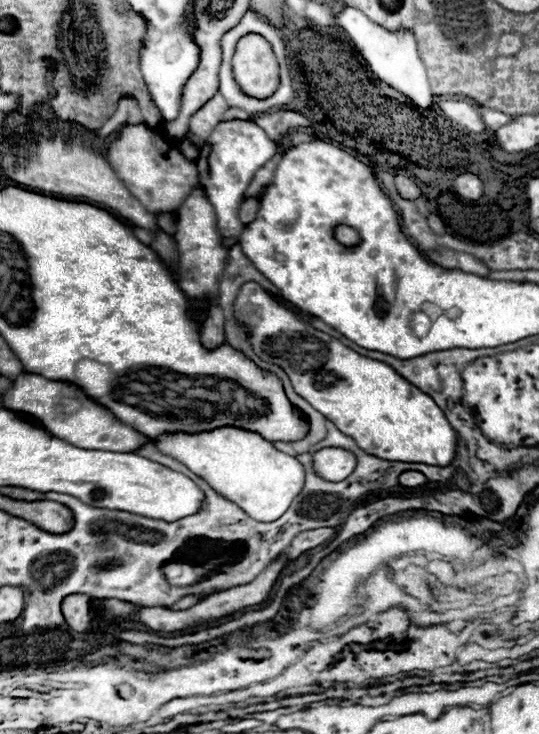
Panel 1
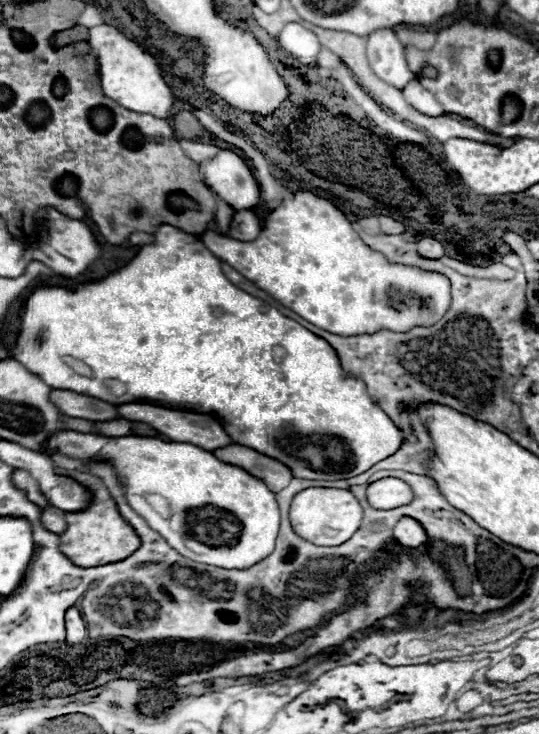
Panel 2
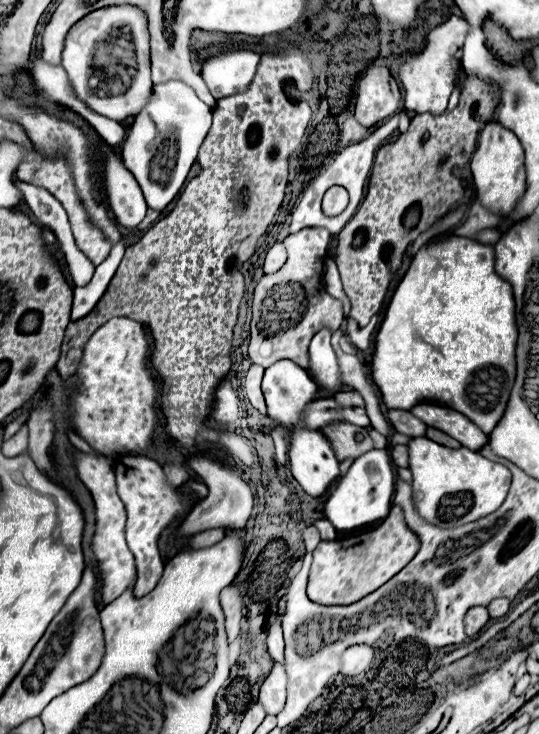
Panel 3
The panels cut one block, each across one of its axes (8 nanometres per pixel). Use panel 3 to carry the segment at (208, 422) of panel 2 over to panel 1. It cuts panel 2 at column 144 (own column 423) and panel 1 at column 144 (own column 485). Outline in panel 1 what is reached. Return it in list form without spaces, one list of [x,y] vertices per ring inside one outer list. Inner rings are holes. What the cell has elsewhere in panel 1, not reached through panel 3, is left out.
[[[24,374],[12,384],[12,390],[4,396],[4,408],[14,412],[24,412],[30,418],[36,418],[42,422],[42,426],[68,440],[74,446],[90,448],[90,450],[122,450],[132,452],[144,444],[150,442],[150,438],[132,426],[120,422],[112,412],[100,404],[96,404],[92,398],[88,398],[76,384],[72,382],[52,382],[38,374]]]

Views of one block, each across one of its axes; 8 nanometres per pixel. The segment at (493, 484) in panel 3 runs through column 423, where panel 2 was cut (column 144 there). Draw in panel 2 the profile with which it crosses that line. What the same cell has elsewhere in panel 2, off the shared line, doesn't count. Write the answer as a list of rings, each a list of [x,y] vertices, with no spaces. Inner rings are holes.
[[[70,430],[52,436],[50,448],[88,462],[108,458],[106,462],[114,466],[126,482],[130,506],[144,516],[148,526],[172,544],[174,550],[190,560],[218,568],[252,568],[274,552],[280,530],[280,508],[274,492],[256,476],[216,460],[216,456],[200,446],[140,436],[112,440]]]

